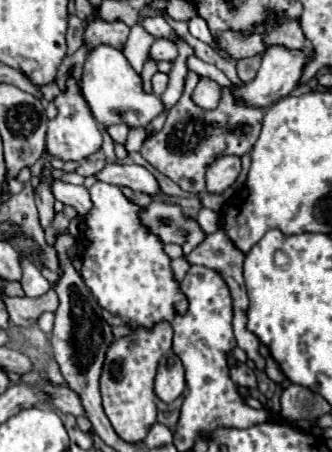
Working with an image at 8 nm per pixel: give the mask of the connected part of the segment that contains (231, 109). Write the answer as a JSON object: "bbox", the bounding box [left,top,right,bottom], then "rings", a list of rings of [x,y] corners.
{"bbox":[142,72,262,194],"rings":[[[196,72],[186,74],[184,92],[176,106],[168,110],[166,124],[162,132],[148,138],[142,146],[142,156],[162,174],[172,178],[184,192],[202,194],[204,188],[204,172],[212,164],[212,160],[228,154],[244,156],[252,150],[260,128],[262,128],[262,110],[238,106],[230,94],[230,90],[222,90],[220,106],[212,112],[204,112],[192,102],[192,90],[198,84],[200,76]]]}

